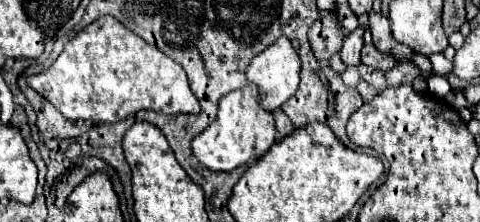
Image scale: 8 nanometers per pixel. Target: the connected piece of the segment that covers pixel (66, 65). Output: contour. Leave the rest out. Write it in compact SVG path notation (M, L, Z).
M100 16L80 30L46 72L28 76L26 82L68 120L92 120L100 124L124 120L138 110L162 114L200 112L200 104L180 64L146 44L112 16Z

